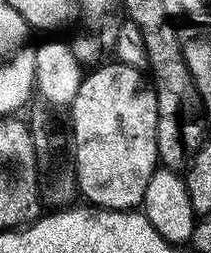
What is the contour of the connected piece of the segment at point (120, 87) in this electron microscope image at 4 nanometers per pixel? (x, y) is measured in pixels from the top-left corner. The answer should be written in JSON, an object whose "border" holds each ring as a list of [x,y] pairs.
{"border":[[[118,60],[104,61],[84,73],[76,98],[69,105],[69,125],[73,143],[75,183],[90,205],[105,210],[131,210],[142,203],[145,184],[160,165],[157,152],[157,100],[144,71]]]}

